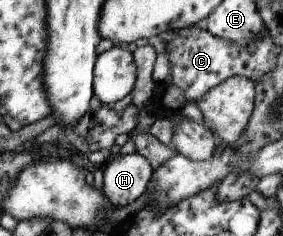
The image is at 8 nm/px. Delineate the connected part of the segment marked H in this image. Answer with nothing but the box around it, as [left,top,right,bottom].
[101,152,152,206]

